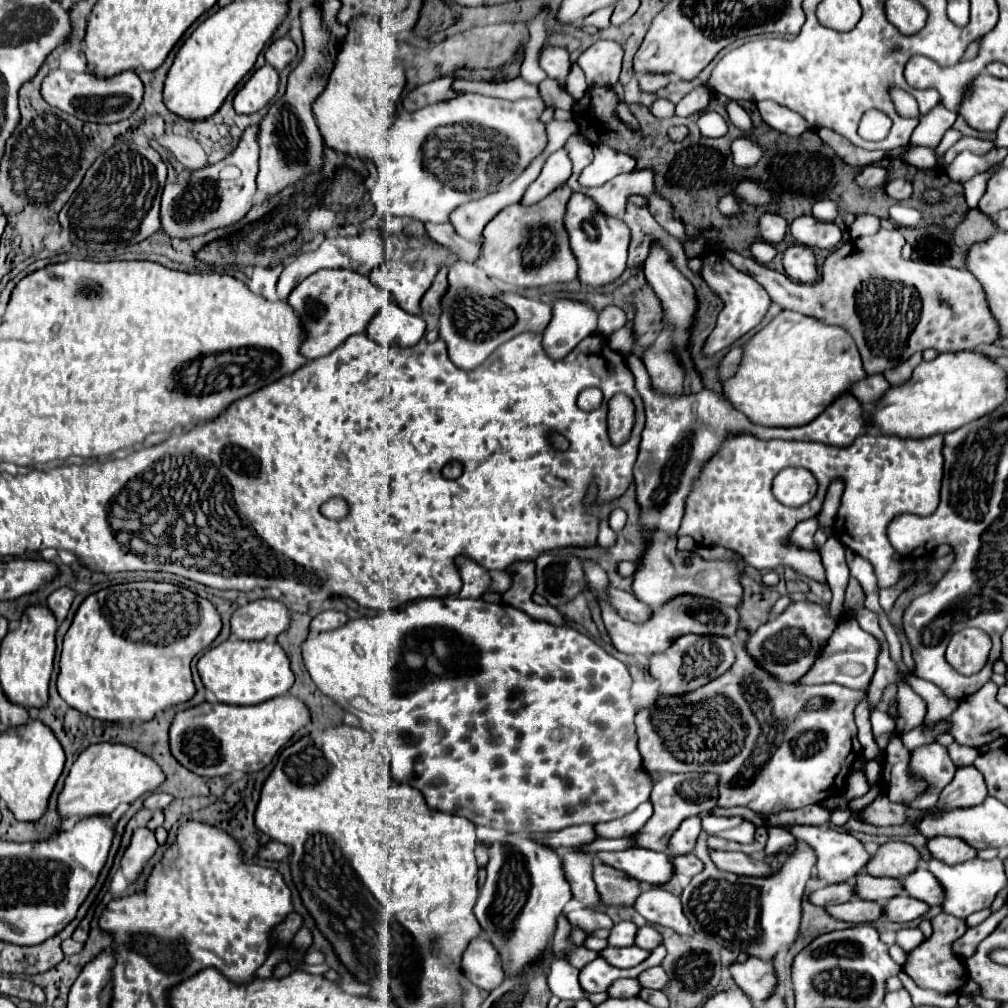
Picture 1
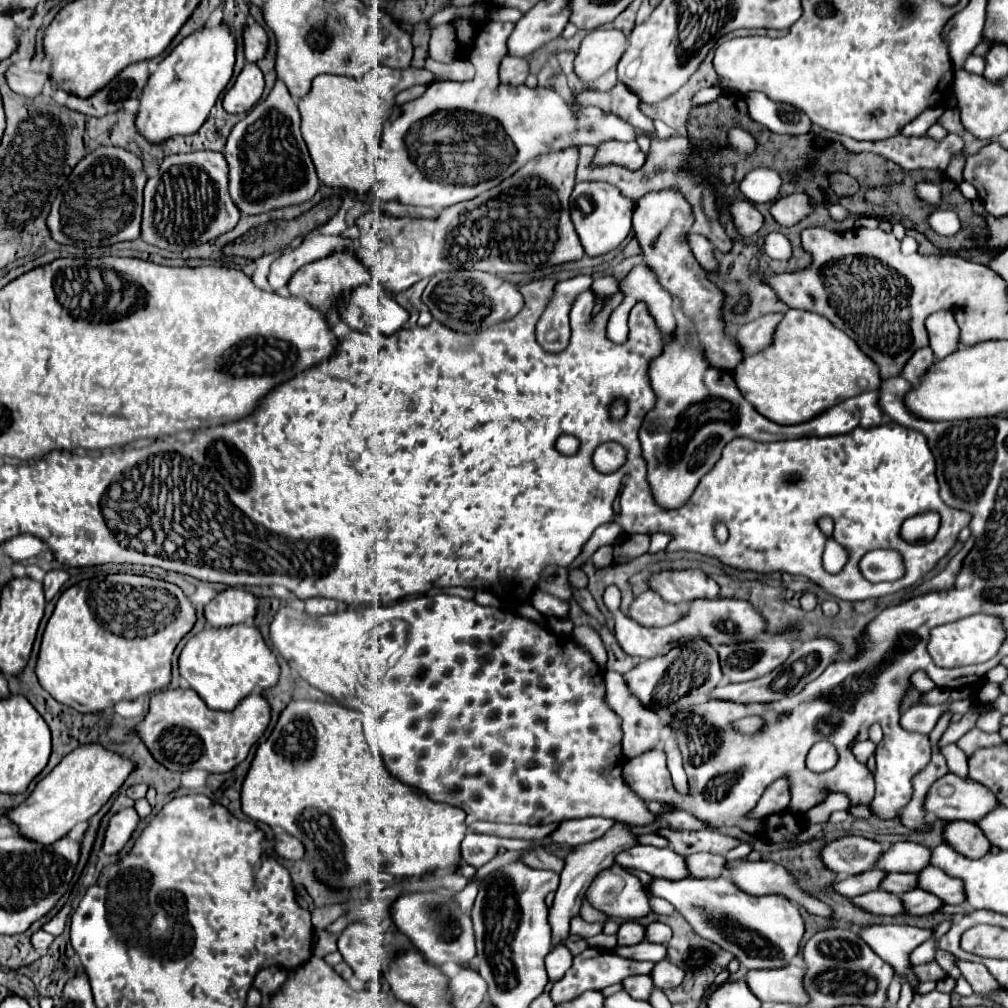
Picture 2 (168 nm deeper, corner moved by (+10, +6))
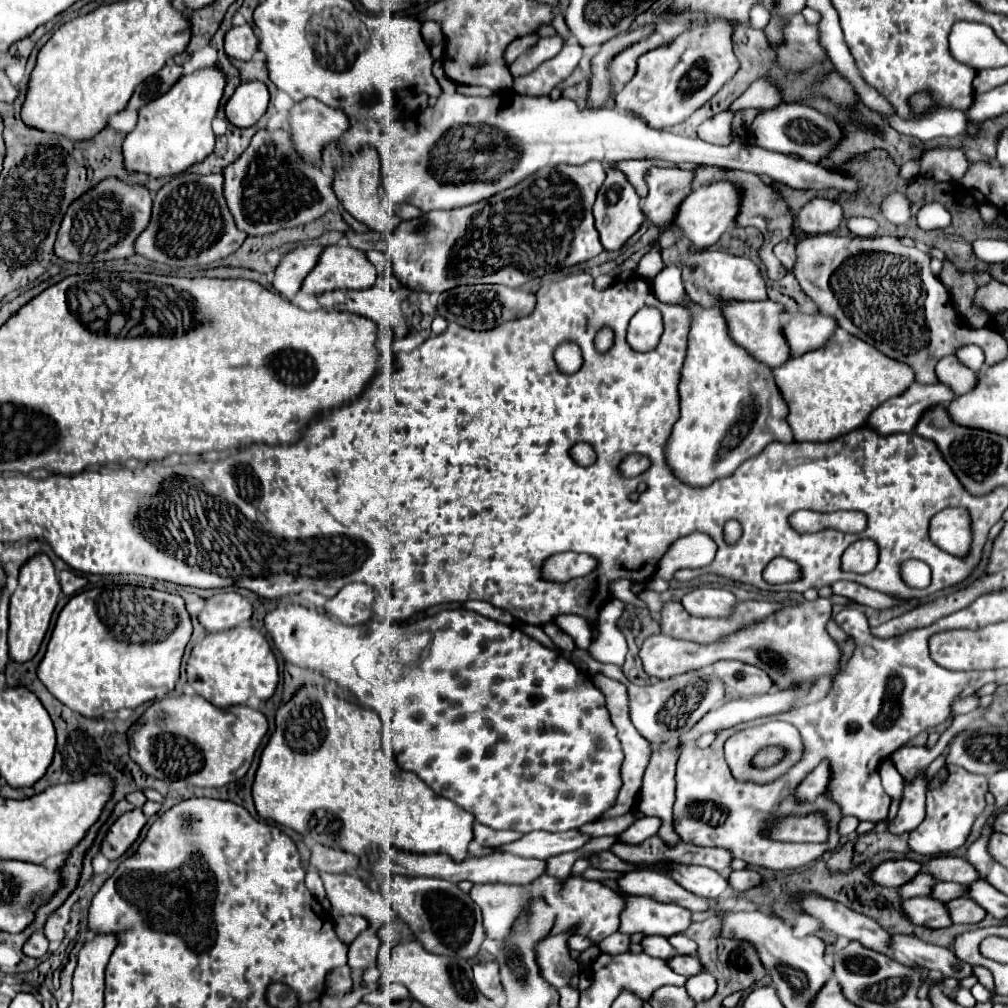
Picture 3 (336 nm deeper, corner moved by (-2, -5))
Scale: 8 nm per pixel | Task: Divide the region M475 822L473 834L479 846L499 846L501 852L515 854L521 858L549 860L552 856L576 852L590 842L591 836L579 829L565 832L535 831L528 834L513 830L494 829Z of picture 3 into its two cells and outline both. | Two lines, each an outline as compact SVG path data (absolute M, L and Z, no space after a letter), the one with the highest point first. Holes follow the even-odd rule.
M475 822L475 826L473 826L473 834L475 834L473 840L475 840L475 844L479 844L479 846L500 847L501 845L512 844L512 842L516 842L524 836L522 832L489 828L489 826L484 826L479 823L480 822Z
M579 829L565 832L535 831L524 834L512 844L501 845L501 852L515 854L521 858L549 860L552 856L576 852L590 842L591 836L582 834Z

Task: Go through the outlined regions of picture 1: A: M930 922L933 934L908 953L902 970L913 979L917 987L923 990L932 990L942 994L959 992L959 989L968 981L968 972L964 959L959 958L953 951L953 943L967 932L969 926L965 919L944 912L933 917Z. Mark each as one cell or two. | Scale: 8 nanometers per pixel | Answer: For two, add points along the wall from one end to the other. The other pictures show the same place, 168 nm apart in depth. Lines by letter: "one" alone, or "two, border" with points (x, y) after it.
A: one

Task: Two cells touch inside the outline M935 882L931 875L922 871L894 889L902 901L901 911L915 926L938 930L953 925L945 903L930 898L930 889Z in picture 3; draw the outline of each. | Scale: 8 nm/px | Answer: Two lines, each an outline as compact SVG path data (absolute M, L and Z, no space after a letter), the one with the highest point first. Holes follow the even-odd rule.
M922 871L894 890L899 895L901 901L908 898L930 896L930 889L932 889L932 884L935 884L935 882L936 880L931 875Z
M930 896L902 900L901 911L915 926L938 930L953 925L949 913L946 912L945 903Z

